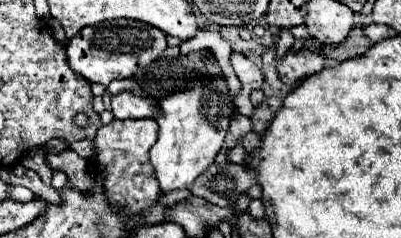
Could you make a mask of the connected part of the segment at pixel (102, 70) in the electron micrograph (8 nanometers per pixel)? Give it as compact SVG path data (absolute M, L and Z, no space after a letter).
M117 19L109 23L83 27L79 35L67 41L65 47L69 65L87 81L101 83L103 87L107 87L115 79L125 79L135 75L139 69L153 63L165 49L167 49L167 35L161 29L143 21L129 21L129 19Z

